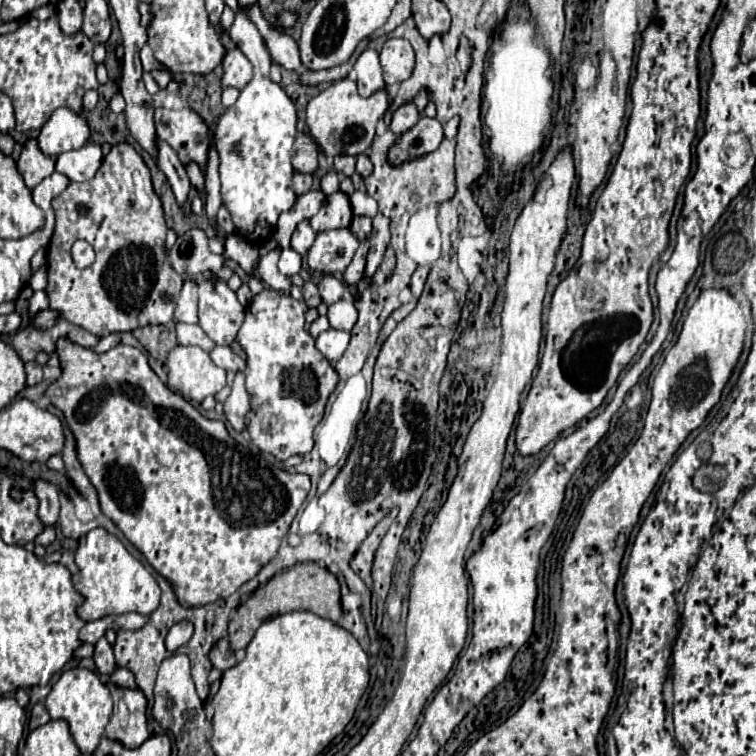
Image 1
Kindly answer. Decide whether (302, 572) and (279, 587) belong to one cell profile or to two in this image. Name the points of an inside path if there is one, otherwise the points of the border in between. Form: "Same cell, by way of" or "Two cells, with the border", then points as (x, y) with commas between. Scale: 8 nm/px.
Same cell, by way of (290, 579)

